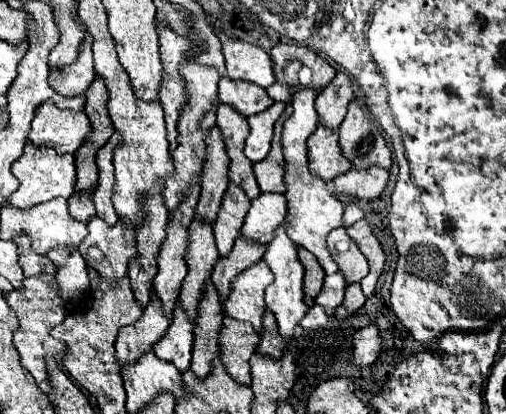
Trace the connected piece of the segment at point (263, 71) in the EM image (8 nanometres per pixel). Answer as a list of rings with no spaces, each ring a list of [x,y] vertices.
[[[217,32],[217,36],[223,42],[227,76],[231,80],[247,80],[263,88],[269,88],[275,82],[273,60],[263,48],[231,40],[221,32]]]

